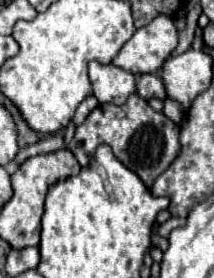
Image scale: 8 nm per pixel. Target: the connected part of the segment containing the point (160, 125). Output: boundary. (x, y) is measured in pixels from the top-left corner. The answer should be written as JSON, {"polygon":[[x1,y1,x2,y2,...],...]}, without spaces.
{"polygon":[[132,94,126,104,114,106,114,104,100,104,96,106,88,118,76,128,76,134,72,142,68,144,68,150,76,156,82,168,86,168,100,144,108,144,114,152,114,156,132,172,138,174,138,178,150,188,152,182,174,162,180,150,178,142,178,126,166,118,162,112,156,112,148,106,146,100,142,100,138,94]]}

